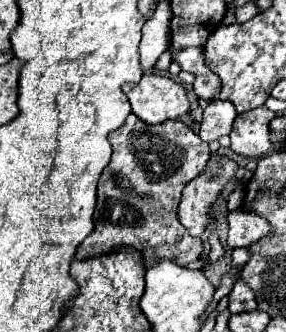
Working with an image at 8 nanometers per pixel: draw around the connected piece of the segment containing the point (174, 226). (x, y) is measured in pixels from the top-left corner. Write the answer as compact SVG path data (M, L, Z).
M129 114L125 124L109 134L113 156L99 178L95 230L81 242L75 258L85 260L101 256L119 248L133 248L141 252L147 268L161 260L171 260L177 266L191 264L201 258L203 244L191 238L177 218L183 188L205 172L211 158L209 144L205 144L181 120L169 120L157 126L141 122Z

